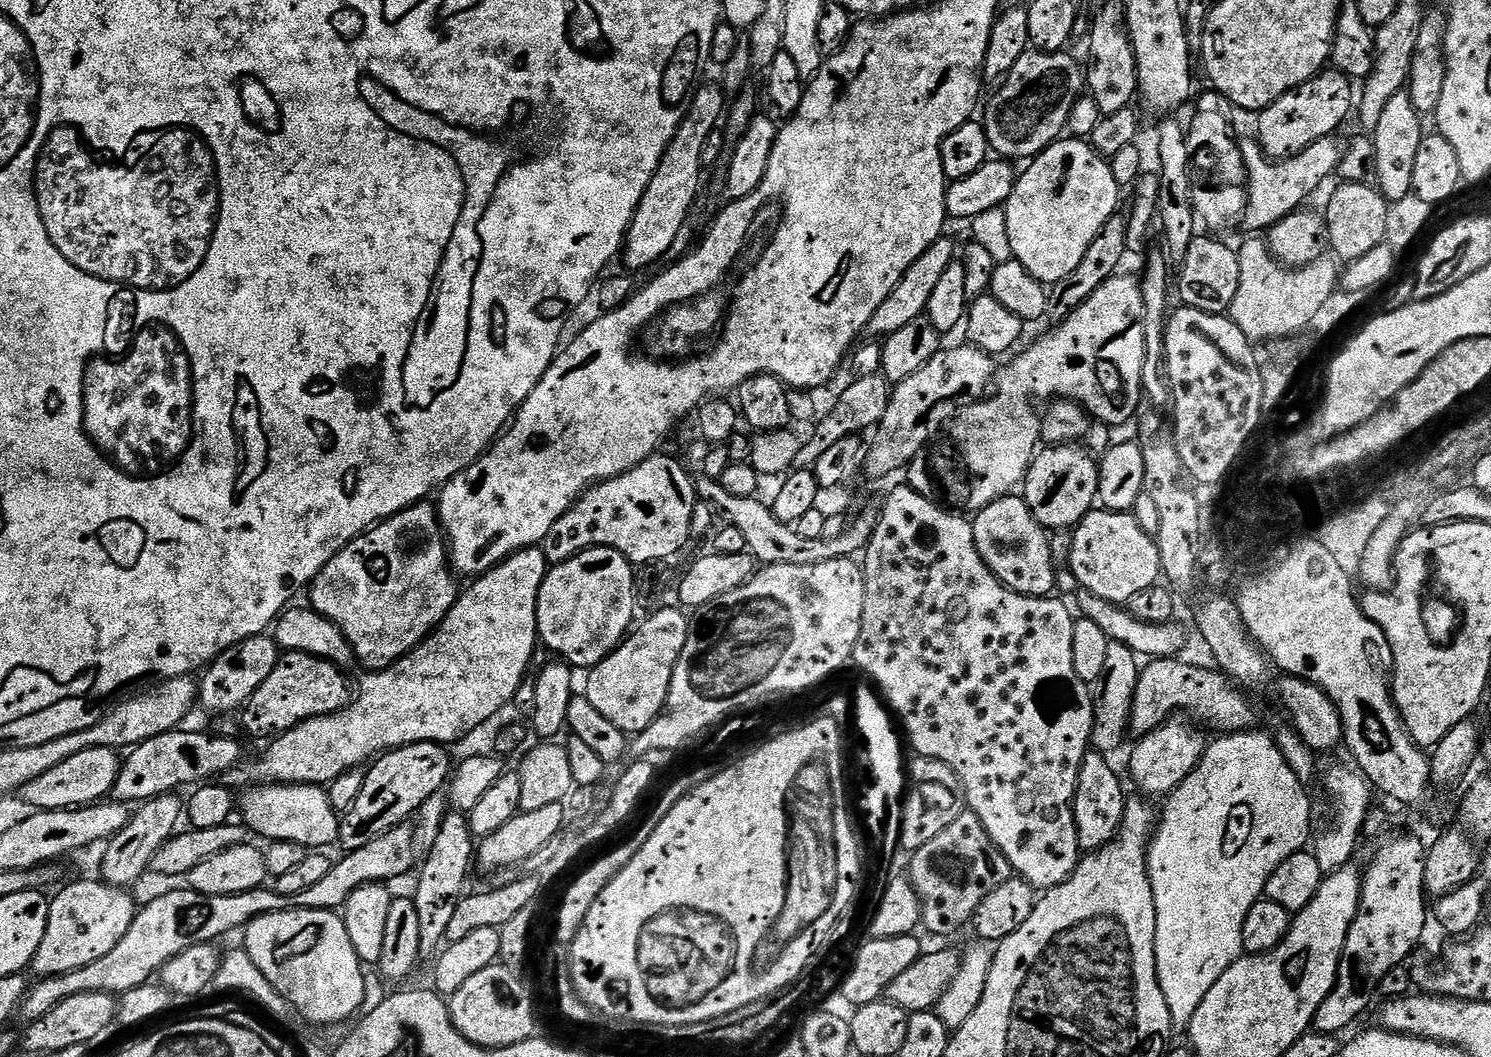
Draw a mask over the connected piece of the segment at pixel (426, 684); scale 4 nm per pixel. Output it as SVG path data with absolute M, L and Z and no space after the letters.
M543 547L523 548L521 552L516 552L508 556L501 564L496 564L483 576L477 576L471 581L472 584L468 589L461 591L457 595L454 606L446 614L444 621L436 627L436 631L430 633L413 652L407 652L398 662L394 662L388 668L372 670L367 673L368 677L360 684L360 697L353 699L348 707L341 708L340 711L330 714L329 716L319 716L313 720L302 722L296 728L289 732L282 732L279 736L271 741L272 744L253 764L245 763L243 766L231 768L224 773L222 780L227 787L236 790L244 790L252 785L262 784L319 784L328 786L340 775L346 774L352 769L359 769L367 765L373 758L379 757L385 752L391 752L393 748L404 748L408 744L421 744L424 740L430 740L433 744L451 745L453 741L462 738L468 734L474 726L481 725L486 718L501 710L502 706L513 703L517 699L516 691L520 688L520 683L524 680L524 675L528 672L528 663L532 660L532 655L538 649L538 633L536 630L536 611L538 610L538 590L542 590L542 582L546 578L549 570L548 559L544 556Z

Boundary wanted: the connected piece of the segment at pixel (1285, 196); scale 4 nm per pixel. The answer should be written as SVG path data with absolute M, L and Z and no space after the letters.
M1325 138L1314 142L1309 148L1303 148L1299 154L1289 160L1273 162L1265 156L1263 147L1255 139L1244 140L1240 145L1244 155L1244 166L1247 172L1247 204L1242 217L1242 224L1248 228L1267 230L1297 211L1300 204L1328 175L1335 173L1340 166L1341 141L1336 138Z

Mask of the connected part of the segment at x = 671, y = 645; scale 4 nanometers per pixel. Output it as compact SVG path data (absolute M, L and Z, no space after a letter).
M660 608L649 620L641 619L624 643L587 673L588 700L625 734L646 730L646 726L658 718L666 702L674 666L682 654L682 646L686 646L690 627L689 617L684 617L685 613L676 608Z

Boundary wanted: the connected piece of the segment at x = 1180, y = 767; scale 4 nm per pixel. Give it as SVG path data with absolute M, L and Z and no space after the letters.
M1169 722L1154 731L1141 735L1132 752L1132 780L1141 788L1143 795L1167 797L1190 773L1204 756L1206 739L1195 723L1176 724Z

